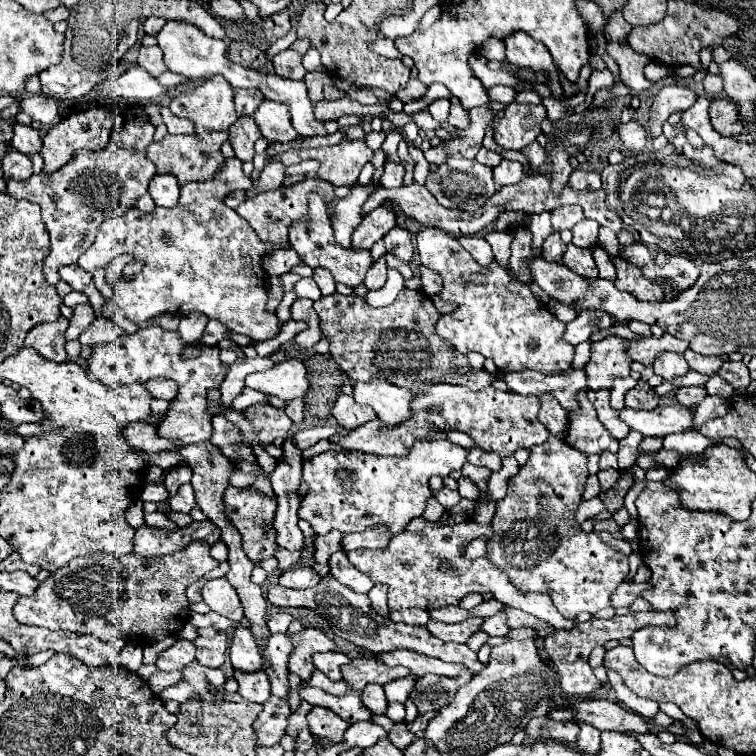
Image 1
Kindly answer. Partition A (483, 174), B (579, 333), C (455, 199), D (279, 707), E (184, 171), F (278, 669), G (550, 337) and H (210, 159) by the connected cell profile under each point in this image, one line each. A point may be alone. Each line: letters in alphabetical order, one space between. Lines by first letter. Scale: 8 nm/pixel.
A C
B
D
E H
F
G

